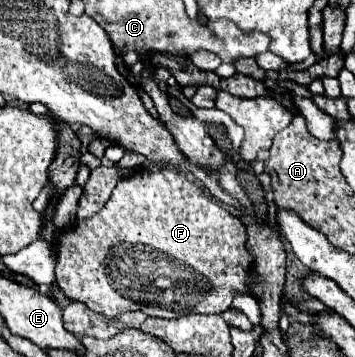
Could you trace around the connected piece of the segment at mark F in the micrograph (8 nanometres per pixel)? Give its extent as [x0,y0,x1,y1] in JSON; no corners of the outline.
[54,168,252,318]

